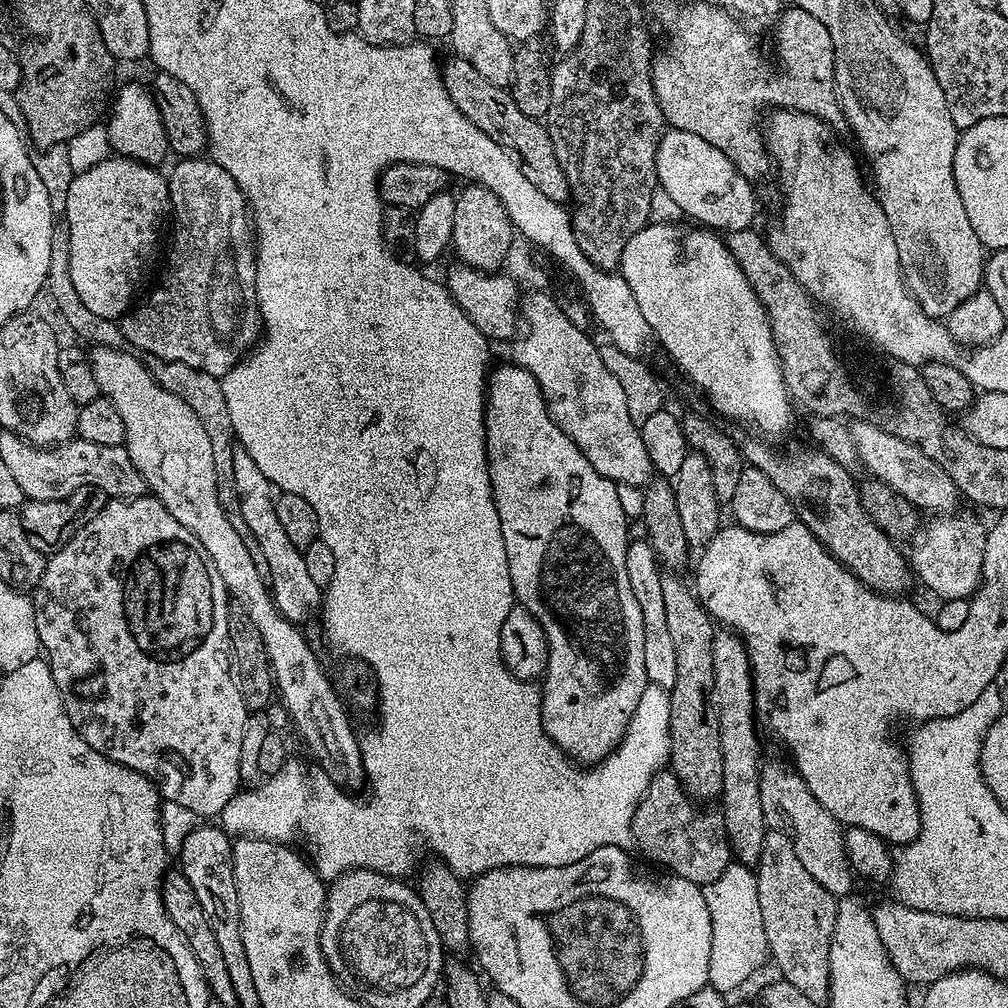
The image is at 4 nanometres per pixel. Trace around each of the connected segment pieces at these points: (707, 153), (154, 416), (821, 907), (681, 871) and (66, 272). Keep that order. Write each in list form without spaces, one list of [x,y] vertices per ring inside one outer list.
[[[668,128],[658,142],[656,151],[656,182],[661,193],[665,192],[697,225],[720,234],[737,232],[753,227],[756,216],[756,192],[753,181],[740,173],[710,142],[686,134],[686,130]]]
[[[96,348],[91,349],[90,352],[94,378],[100,387],[100,395],[114,402],[114,406],[118,406],[118,414],[122,414],[122,426],[126,426],[123,447],[127,448],[134,466],[142,474],[147,491],[160,500],[167,512],[175,520],[182,522],[182,526],[186,526],[186,530],[190,530],[190,534],[194,534],[198,542],[202,542],[202,550],[206,550],[214,570],[218,570],[218,578],[222,578],[229,597],[240,604],[242,610],[250,614],[254,626],[258,626],[258,634],[262,634],[268,661],[272,664],[272,679],[278,691],[278,698],[284,702],[283,711],[292,724],[296,723],[296,728],[300,731],[301,738],[308,743],[309,750],[320,759],[319,771],[325,772],[342,789],[353,790],[352,788],[365,787],[362,740],[361,737],[356,737],[356,732],[352,729],[347,714],[344,713],[346,704],[341,693],[334,687],[333,681],[332,684],[328,681],[319,658],[312,653],[311,646],[304,641],[304,636],[300,633],[301,629],[290,623],[276,610],[276,603],[270,595],[269,585],[265,577],[258,574],[258,566],[254,566],[254,558],[250,558],[249,544],[242,542],[242,534],[234,530],[231,518],[224,515],[224,507],[220,505],[220,492],[216,489],[214,450],[210,450],[210,438],[206,438],[206,430],[202,430],[202,422],[198,414],[194,414],[194,410],[186,406],[182,398],[163,388],[156,381],[149,365],[147,368],[140,361],[143,359],[139,355],[128,352],[119,352],[116,348]]]
[[[765,831],[762,854],[759,864],[755,865],[754,875],[758,906],[762,910],[762,922],[768,939],[768,951],[774,964],[776,960],[777,966],[780,967],[779,975],[786,982],[798,986],[798,990],[802,990],[802,994],[806,994],[810,1002],[818,1006],[823,1005],[830,990],[830,946],[836,925],[837,897],[830,895],[818,881],[810,878],[806,866],[802,866],[802,861],[798,859],[798,854],[794,854],[790,838],[781,832]]]
[[[671,770],[661,771],[653,780],[648,781],[648,790],[636,805],[636,813],[632,819],[632,839],[635,847],[640,847],[640,852],[646,859],[669,868],[672,876],[681,876],[683,880],[703,886],[721,876],[729,864],[733,863],[734,853],[724,831],[721,813],[699,812],[695,807],[699,808],[680,787],[675,774]]]
[[[55,144],[49,148],[37,151],[34,159],[38,178],[42,178],[42,186],[46,186],[46,194],[50,198],[52,207],[52,241],[50,242],[50,262],[47,266],[47,278],[45,280],[46,292],[49,292],[53,302],[56,304],[61,316],[71,327],[75,337],[81,332],[88,332],[93,338],[99,336],[121,335],[121,327],[112,320],[100,318],[90,312],[78,297],[70,275],[70,230],[66,222],[66,194],[70,190],[70,182],[73,178],[72,167],[70,166],[70,154],[67,144]]]

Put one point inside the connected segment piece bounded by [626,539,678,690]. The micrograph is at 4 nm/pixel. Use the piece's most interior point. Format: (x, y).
(645, 572)

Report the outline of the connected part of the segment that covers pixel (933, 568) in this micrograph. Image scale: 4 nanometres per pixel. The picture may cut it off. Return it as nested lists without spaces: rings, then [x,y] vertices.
[[[936,514],[910,541],[910,568],[941,601],[963,600],[980,587],[984,574],[985,533],[961,514]]]

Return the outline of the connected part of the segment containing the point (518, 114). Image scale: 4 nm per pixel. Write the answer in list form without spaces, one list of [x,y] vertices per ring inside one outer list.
[[[452,54],[449,57],[448,61],[446,59],[443,61],[442,75],[446,90],[454,104],[458,106],[458,110],[462,110],[462,114],[466,114],[466,118],[470,118],[470,122],[474,122],[474,126],[478,126],[478,130],[482,130],[494,142],[505,144],[511,149],[516,159],[520,161],[522,174],[530,178],[530,183],[541,194],[546,194],[546,198],[550,198],[556,204],[564,204],[567,196],[570,196],[570,185],[564,177],[562,166],[558,166],[558,158],[554,154],[554,146],[550,142],[547,127],[539,119],[528,117],[526,113],[523,113],[514,102],[512,93],[507,87],[486,82],[486,78],[482,78],[482,74],[478,74],[478,70],[474,70],[474,66],[470,66],[470,62],[466,62],[461,56]]]

